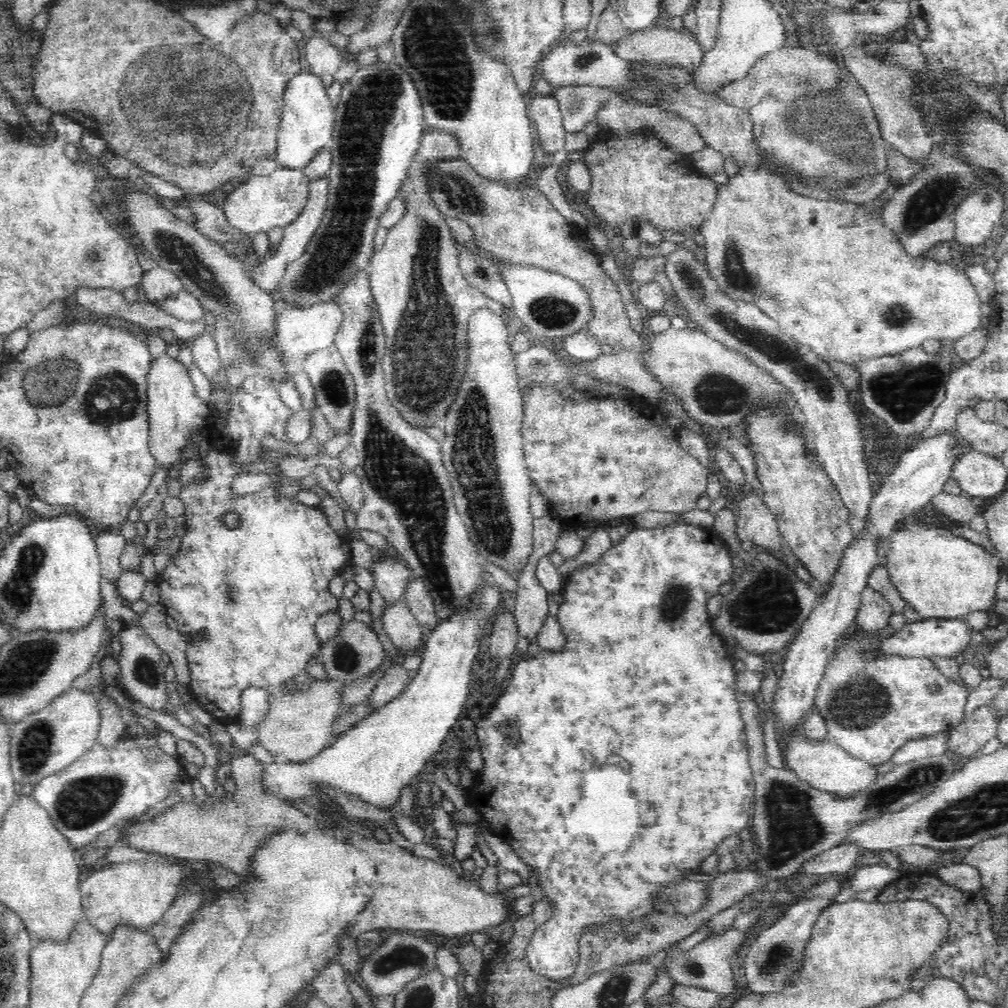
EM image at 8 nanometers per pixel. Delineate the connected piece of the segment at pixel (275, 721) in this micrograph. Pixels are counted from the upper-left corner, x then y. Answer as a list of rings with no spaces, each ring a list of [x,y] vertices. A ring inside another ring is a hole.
[[[326,676],[322,680],[312,679],[309,683],[296,686],[294,677],[278,685],[266,685],[267,709],[263,717],[253,726],[256,743],[262,745],[272,756],[288,763],[301,763],[330,746],[331,726],[342,709],[342,688],[347,682]]]

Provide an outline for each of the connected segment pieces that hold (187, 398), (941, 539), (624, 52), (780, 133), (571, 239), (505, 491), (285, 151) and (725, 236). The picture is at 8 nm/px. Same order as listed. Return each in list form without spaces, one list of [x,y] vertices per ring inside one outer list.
[[[168,354],[150,360],[147,378],[147,413],[149,420],[149,450],[160,468],[179,465],[180,482],[195,481],[203,475],[201,457],[189,458],[186,446],[190,434],[196,428],[204,429],[205,420],[210,416],[207,405],[198,397],[189,370],[178,360]]]
[[[912,517],[890,538],[886,564],[899,595],[923,619],[966,618],[967,614],[992,608],[996,583],[1003,571],[1001,559],[979,544],[956,536],[950,528]]]
[[[652,26],[646,29],[633,31],[623,36],[613,45],[616,55],[630,61],[654,61],[654,63],[666,63],[669,65],[682,65],[691,72],[698,66],[704,56],[704,45],[700,43],[695,29],[672,30],[669,27]]]
[[[846,64],[839,68],[837,80],[834,93],[796,98],[792,104],[775,96],[764,96],[747,111],[758,147],[805,178],[831,178],[847,189],[864,176],[886,174],[888,144],[882,138],[864,86]]]
[[[458,157],[450,162],[438,162],[428,181],[432,187],[432,201],[440,212],[446,218],[458,218],[469,225],[473,232],[473,248],[501,261],[543,268],[579,284],[590,301],[592,312],[587,330],[601,344],[619,344],[626,350],[638,350],[642,363],[644,349],[641,338],[631,328],[616,282],[602,269],[602,260],[596,250],[580,248],[584,242],[590,242],[586,240],[585,229],[566,221],[543,192],[532,186],[510,186],[500,180],[484,178]]]
[[[478,308],[470,316],[466,332],[466,372],[456,388],[456,398],[446,412],[444,440],[441,442],[441,455],[451,478],[455,505],[465,521],[475,549],[484,560],[507,573],[518,572],[528,562],[534,547],[533,516],[529,509],[531,483],[525,472],[521,451],[522,399],[518,388],[517,354],[512,350],[511,340],[503,316],[492,308]]]
[[[305,68],[287,84],[279,116],[275,163],[287,170],[305,170],[318,152],[332,144],[335,109],[326,95],[322,79]]]
[[[748,161],[739,167],[738,174],[715,188],[715,201],[711,209],[699,224],[698,232],[702,234],[702,246],[706,250],[706,265],[710,273],[716,277],[721,290],[739,300],[754,304],[778,325],[783,334],[793,340],[810,347],[811,350],[826,363],[844,363],[858,365],[865,361],[892,356],[905,352],[909,348],[920,347],[928,338],[946,338],[959,340],[980,328],[980,304],[978,294],[974,293],[968,277],[956,266],[938,264],[933,259],[910,256],[892,229],[885,225],[882,210],[868,210],[864,203],[853,203],[836,199],[819,199],[810,195],[802,195],[788,187],[786,180],[778,173],[773,173],[758,161]]]

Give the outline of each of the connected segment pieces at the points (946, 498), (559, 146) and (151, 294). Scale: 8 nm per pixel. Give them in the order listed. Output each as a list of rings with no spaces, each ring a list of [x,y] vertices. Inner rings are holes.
[[[942,490],[931,498],[931,503],[936,512],[966,526],[979,513],[978,507],[974,506],[965,494],[948,494]]]
[[[536,93],[527,113],[533,126],[536,126],[542,150],[547,155],[563,150],[567,130],[564,128],[562,113],[554,96]]]
[[[153,266],[150,270],[143,272],[140,289],[144,300],[156,304],[158,300],[166,300],[166,298],[180,294],[185,287],[171,270]]]

